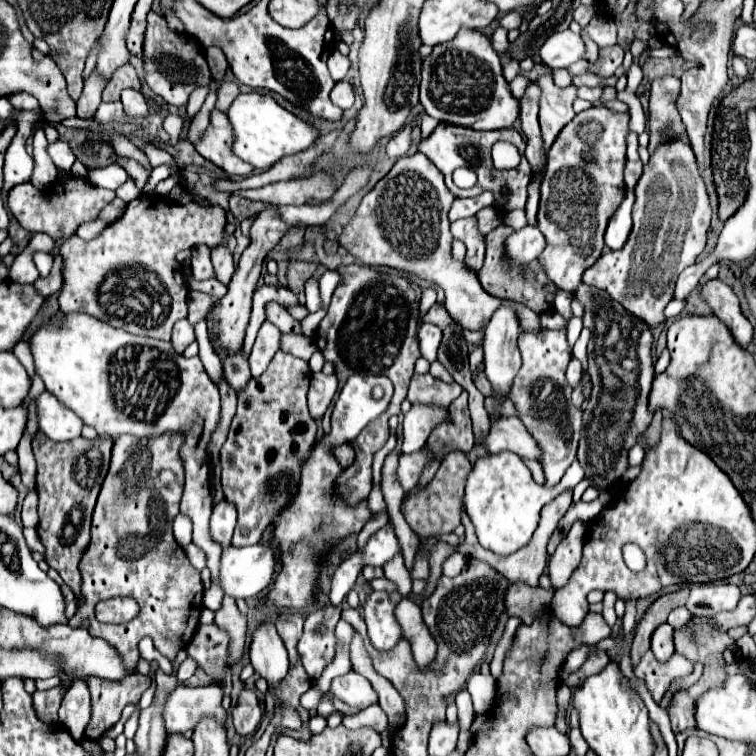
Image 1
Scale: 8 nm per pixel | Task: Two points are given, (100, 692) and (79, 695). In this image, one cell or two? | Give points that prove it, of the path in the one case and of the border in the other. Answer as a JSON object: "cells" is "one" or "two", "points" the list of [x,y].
{"cells":"two","points":[[84,679],[85,683],[89,686],[92,701],[92,717],[85,729],[84,738]]}

